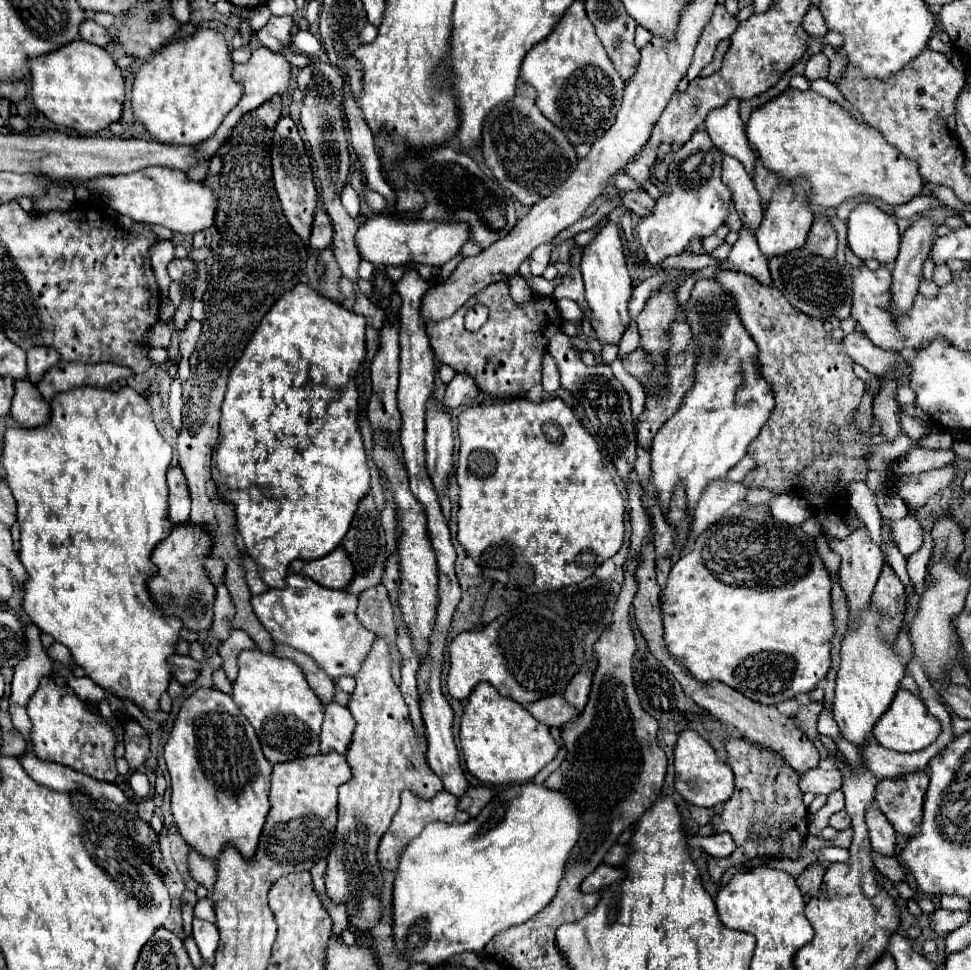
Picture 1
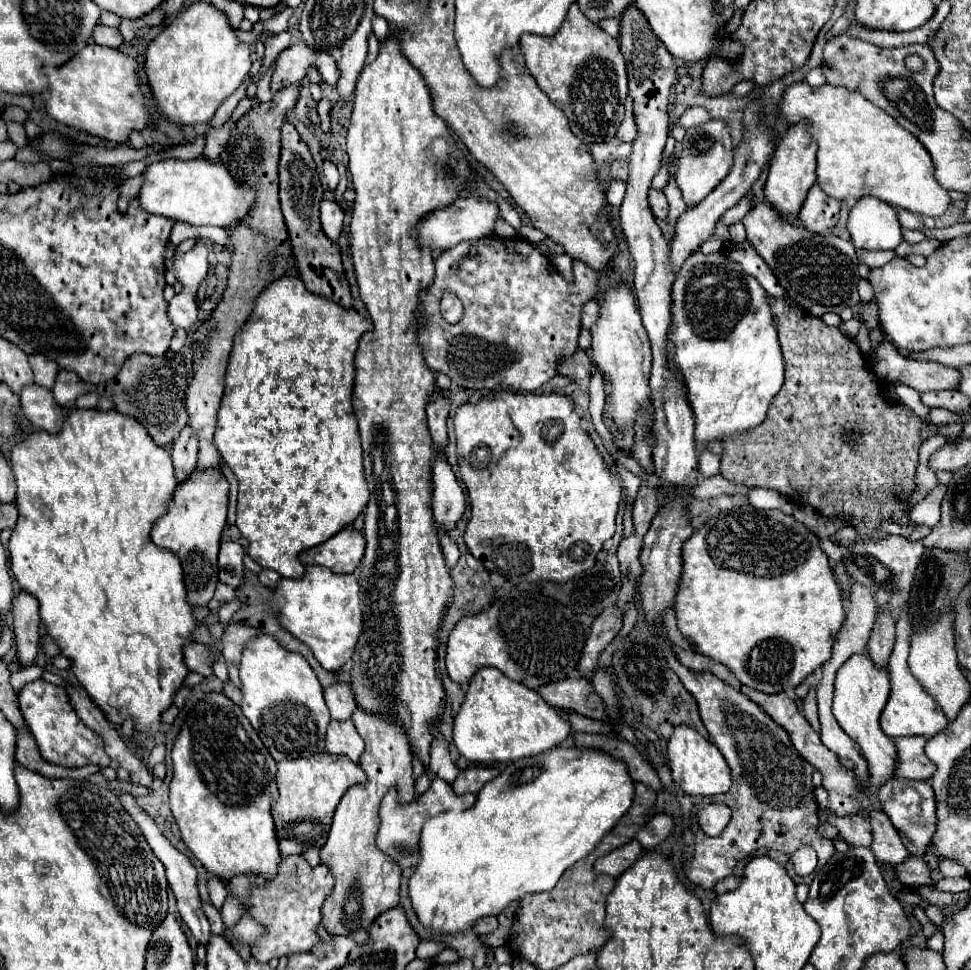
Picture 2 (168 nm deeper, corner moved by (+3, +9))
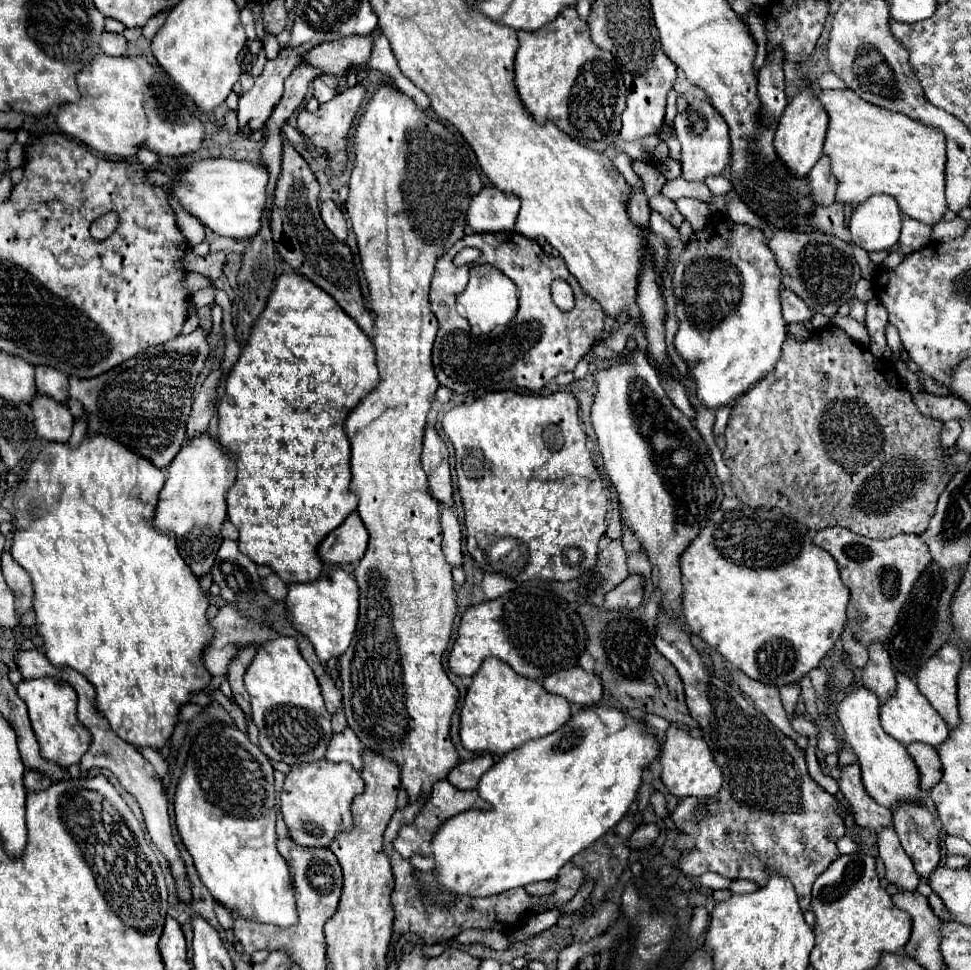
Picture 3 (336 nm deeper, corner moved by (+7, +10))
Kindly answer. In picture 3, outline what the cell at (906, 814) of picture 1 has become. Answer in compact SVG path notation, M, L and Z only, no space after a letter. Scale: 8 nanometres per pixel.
M902 804L894 810L894 830L898 832L900 844L914 862L914 868L922 882L928 882L928 876L938 868L940 862L940 828L934 814L920 804Z

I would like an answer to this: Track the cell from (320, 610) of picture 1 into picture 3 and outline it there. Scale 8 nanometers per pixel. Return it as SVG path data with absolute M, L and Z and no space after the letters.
M330 568L314 582L290 586L286 596L286 608L292 616L292 624L300 634L310 638L322 664L330 658L342 656L350 646L358 624L358 598L360 590L356 580L342 568Z

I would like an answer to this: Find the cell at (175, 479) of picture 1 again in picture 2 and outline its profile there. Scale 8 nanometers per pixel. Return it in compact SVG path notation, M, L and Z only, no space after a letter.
M184 427L170 449L178 483L184 483L184 479L188 479L192 475L192 471L196 469L196 449L198 449L196 441L198 439L196 439L194 431L190 427Z

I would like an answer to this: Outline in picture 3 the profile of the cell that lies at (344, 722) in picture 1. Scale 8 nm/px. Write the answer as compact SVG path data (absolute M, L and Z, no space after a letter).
M344 728L344 732L334 734L330 740L330 746L326 750L326 758L330 762L350 762L358 772L362 770L362 744L358 736L350 730Z

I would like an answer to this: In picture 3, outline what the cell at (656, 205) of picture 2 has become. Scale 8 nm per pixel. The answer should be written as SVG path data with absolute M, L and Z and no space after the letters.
M656 194L654 198L650 198L650 206L652 206L654 210L658 210L674 228L680 228L680 224L684 222L684 216L678 212L676 202L668 200L668 198L662 196L662 194Z

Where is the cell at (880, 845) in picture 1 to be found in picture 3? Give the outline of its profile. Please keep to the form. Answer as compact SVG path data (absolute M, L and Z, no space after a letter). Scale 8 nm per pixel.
M884 828L878 834L878 850L886 866L886 880L892 882L898 888L898 892L914 892L920 884L920 878L912 866L912 860L906 856L894 828Z

